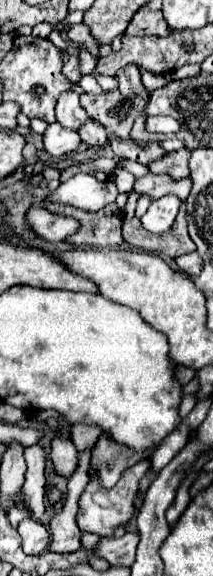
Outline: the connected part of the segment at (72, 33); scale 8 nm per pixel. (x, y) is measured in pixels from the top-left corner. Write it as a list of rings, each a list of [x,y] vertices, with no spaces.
[[[85,23],[79,25],[71,25],[67,31],[67,39],[73,43],[81,43],[89,49],[89,53],[93,53],[95,57],[99,57],[99,43],[93,39],[93,35],[89,35],[89,29]]]

